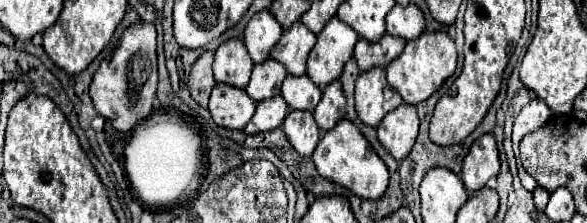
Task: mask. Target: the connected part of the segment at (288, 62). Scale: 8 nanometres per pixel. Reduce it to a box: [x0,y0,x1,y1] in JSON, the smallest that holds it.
[271,22,317,76]

